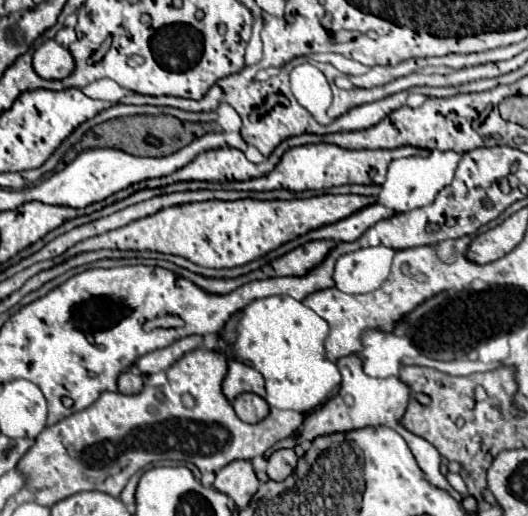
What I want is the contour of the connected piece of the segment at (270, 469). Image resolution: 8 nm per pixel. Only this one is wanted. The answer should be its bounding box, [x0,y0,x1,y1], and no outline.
[267,449,297,481]

